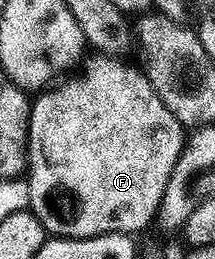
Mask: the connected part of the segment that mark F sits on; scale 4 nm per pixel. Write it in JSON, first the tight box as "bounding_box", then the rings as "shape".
{"bounding_box":[28,56,187,238],"shape":[[[117,56],[91,58],[78,78],[66,77],[62,86],[38,93],[29,108],[28,209],[41,222],[46,235],[58,238],[91,238],[107,233],[133,236],[136,230],[152,227],[187,137],[181,122],[171,116],[167,104],[159,100],[155,88],[136,65],[128,66]]]}

